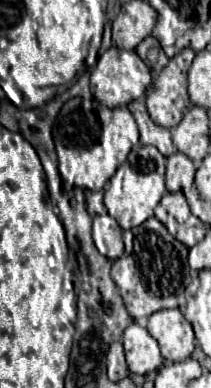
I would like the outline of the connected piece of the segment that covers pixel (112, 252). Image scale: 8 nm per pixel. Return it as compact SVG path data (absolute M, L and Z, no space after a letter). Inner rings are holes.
M104 214L104 216L94 218L92 238L94 238L94 244L102 256L116 260L116 258L120 258L120 254L124 254L122 228L118 226L118 222L112 216Z

